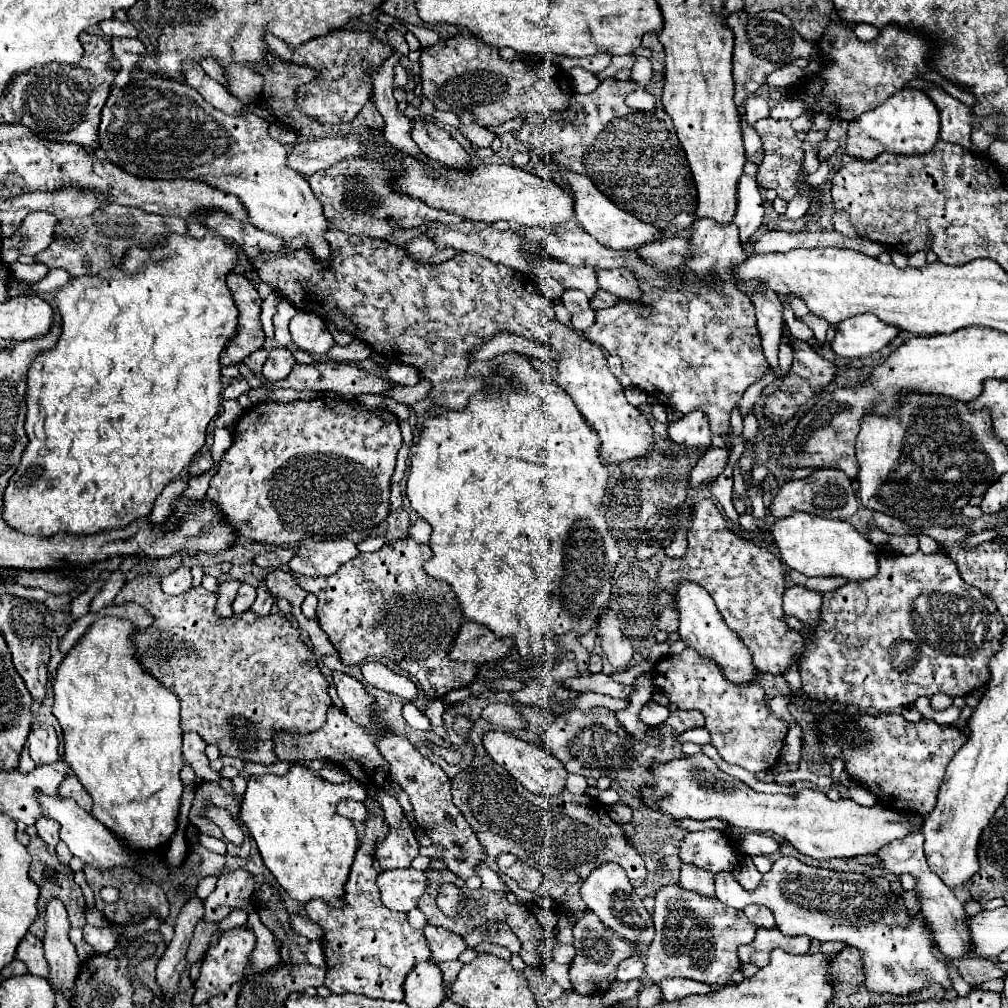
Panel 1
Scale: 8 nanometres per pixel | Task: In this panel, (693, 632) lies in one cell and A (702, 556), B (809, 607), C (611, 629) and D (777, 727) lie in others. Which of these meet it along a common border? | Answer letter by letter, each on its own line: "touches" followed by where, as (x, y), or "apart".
A: touches (721, 616)
B: apart
C: apart
D: touches (719, 666)

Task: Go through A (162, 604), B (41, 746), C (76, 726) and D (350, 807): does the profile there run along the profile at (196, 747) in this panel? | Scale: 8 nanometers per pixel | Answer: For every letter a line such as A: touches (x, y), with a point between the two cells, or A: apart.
A: touches (197, 734)
B: apart
C: touches (182, 746)
D: apart

